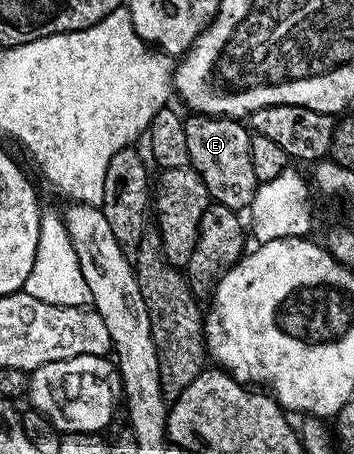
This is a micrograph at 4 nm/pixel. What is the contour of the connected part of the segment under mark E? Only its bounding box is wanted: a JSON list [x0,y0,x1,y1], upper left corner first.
[183,115,260,213]

